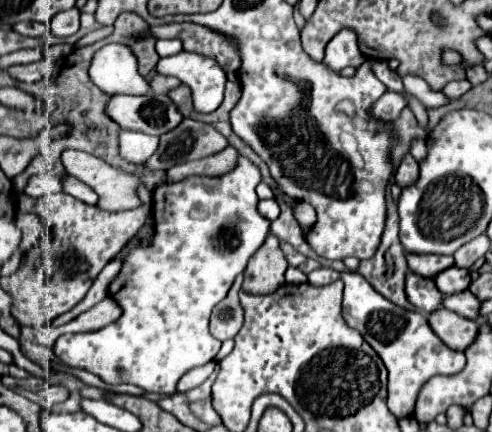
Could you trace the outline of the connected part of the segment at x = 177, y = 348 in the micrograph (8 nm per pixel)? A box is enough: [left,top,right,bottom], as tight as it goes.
[54,155,270,395]

